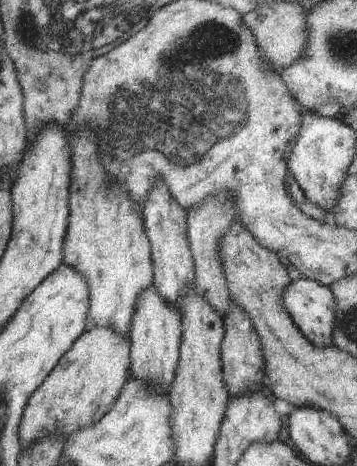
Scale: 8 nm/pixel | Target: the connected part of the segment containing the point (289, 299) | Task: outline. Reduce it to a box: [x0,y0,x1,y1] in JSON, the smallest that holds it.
[283,279,335,349]

